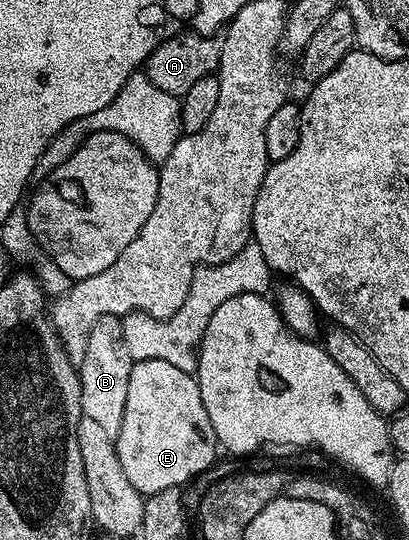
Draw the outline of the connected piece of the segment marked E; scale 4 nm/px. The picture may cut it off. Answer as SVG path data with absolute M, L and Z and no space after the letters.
M164 359L136 361L132 375L128 375L124 423L114 438L114 446L120 467L124 467L124 475L128 475L132 487L144 495L185 486L185 481L200 476L213 463L214 456L220 453L220 446L212 431L212 419L208 419L208 411L204 411L204 399L200 399L197 376L180 371L180 367L172 367L172 363L164 363Z

